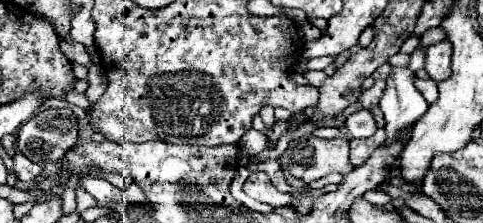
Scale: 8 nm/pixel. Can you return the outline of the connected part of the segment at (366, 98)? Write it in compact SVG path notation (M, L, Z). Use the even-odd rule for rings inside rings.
M376 80L372 88L362 90L362 94L360 94L360 98L358 98L358 102L362 104L362 108L368 108L368 110L370 110L370 104L372 104L372 106L378 106L380 96L384 94L384 86L386 86L384 80Z

